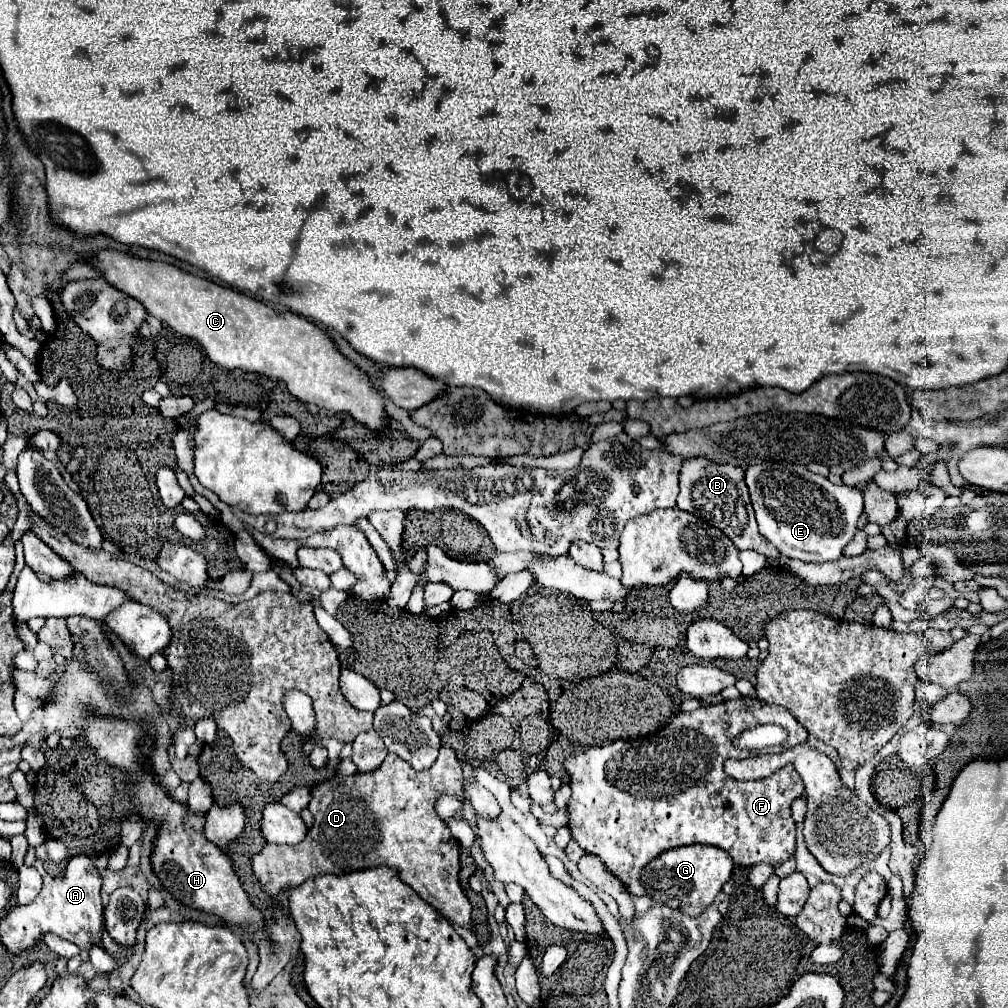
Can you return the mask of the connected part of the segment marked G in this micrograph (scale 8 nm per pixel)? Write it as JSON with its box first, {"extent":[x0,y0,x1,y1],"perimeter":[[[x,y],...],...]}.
{"extent":[641,845,733,917],"perimeter":[[[687,845],[673,851],[669,849],[651,861],[641,873],[641,883],[653,901],[679,909],[689,917],[697,917],[715,899],[723,883],[731,879],[731,873],[733,859],[723,849],[713,845]]]}

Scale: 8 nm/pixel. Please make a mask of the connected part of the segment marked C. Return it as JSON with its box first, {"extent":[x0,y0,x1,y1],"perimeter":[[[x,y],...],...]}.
{"extent":[93,251,389,435],"perimeter":[[[99,251],[93,263],[109,283],[141,301],[147,313],[173,327],[179,335],[199,341],[215,365],[281,379],[295,399],[337,413],[345,411],[377,435],[383,435],[389,427],[383,395],[377,393],[369,377],[337,349],[327,331],[305,317],[289,311],[279,315],[253,297],[199,279],[169,263],[145,261],[119,251]]]}

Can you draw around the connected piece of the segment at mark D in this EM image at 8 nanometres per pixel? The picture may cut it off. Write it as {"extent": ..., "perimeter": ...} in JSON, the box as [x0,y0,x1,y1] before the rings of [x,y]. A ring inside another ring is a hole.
{"extent":[251,747,471,991],"perimeter":[[[441,747],[433,767],[425,771],[415,771],[407,761],[389,753],[381,767],[371,773],[357,773],[351,777],[337,775],[337,783],[323,781],[313,785],[309,811],[315,817],[315,823],[307,831],[305,841],[291,847],[265,845],[259,853],[251,855],[253,875],[273,901],[269,905],[271,919],[263,917],[265,931],[269,935],[259,935],[261,963],[253,975],[251,989],[261,991],[267,987],[301,945],[295,921],[281,913],[277,895],[317,875],[341,875],[379,865],[393,867],[399,871],[401,881],[413,887],[423,901],[435,907],[449,921],[469,929],[471,904],[459,885],[459,845],[435,813],[439,791],[453,793],[463,799],[461,779],[463,771],[457,763],[455,751]]]}

